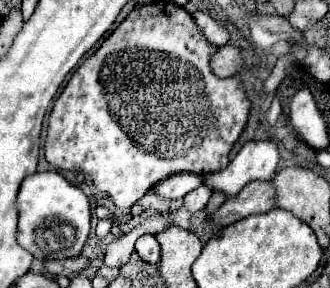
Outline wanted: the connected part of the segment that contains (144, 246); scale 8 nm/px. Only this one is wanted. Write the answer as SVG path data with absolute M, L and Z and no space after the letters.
M150 233L138 237L138 241L136 241L136 251L138 251L138 255L140 255L146 263L158 263L158 261L160 261L160 245L158 245L156 237L150 235Z

